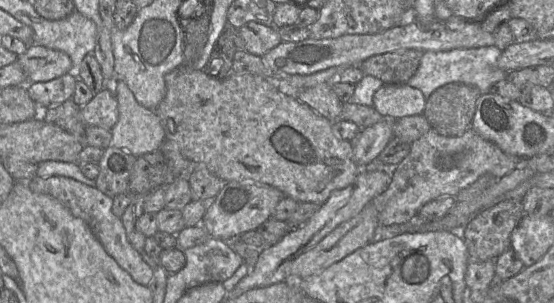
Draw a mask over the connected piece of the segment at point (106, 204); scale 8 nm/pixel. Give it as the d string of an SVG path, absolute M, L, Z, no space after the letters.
M35 176L28 181L28 184L33 192L54 197L65 205L75 217L85 221L105 251L118 265L126 270L134 281L148 286L153 277L154 269L143 260L140 253L129 242L121 218L113 213L113 198L103 193L96 186L88 186L65 176L51 176L47 178Z

